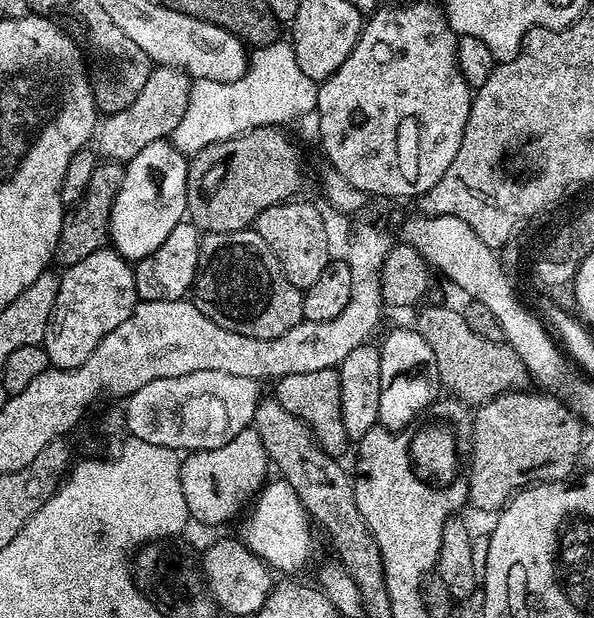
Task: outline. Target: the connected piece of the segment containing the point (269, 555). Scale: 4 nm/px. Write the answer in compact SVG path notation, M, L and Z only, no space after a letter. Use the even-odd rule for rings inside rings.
M276 478L273 484L272 482L273 480L264 484L251 505L252 513L244 520L242 543L277 573L296 574L299 568L307 566L308 559L312 556L314 524L296 490L283 478Z

